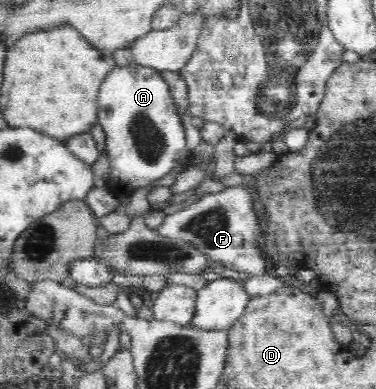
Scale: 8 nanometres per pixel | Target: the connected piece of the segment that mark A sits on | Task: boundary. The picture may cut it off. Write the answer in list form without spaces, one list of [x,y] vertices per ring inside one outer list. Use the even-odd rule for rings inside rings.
[[[135,62],[124,67],[115,67],[100,87],[98,95],[99,110],[97,122],[102,126],[107,137],[106,154],[111,164],[111,178],[107,180],[107,189],[119,199],[129,197],[139,190],[153,186],[155,180],[169,174],[177,164],[182,164],[191,157],[191,151],[187,150],[186,134],[183,123],[173,97],[169,91],[167,82],[159,71],[148,66],[141,66]]]

